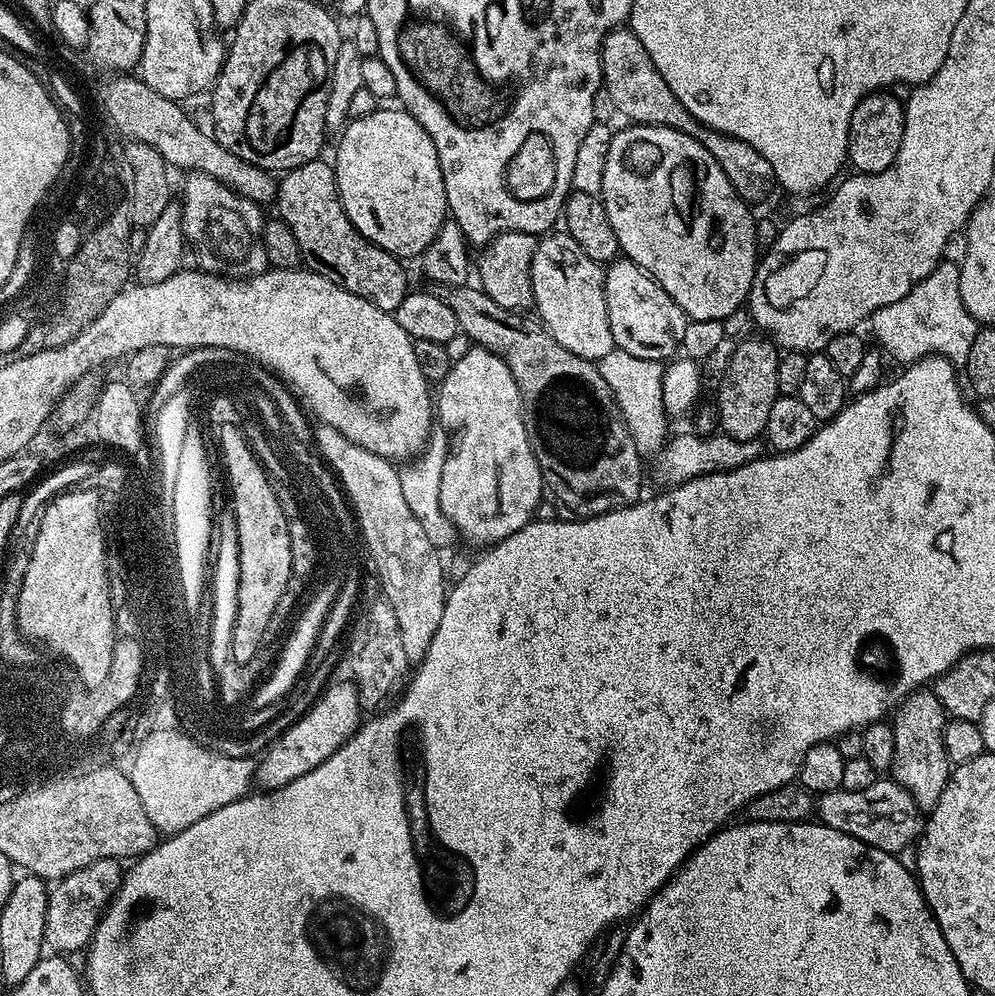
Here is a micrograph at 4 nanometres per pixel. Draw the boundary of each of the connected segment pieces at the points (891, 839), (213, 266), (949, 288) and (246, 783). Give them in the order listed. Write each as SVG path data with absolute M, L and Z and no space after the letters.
M877 778L874 786L866 786L866 790L839 788L837 792L819 793L814 812L819 823L893 854L903 853L903 848L917 839L922 828L922 813L914 798L891 778Z
M194 172L185 177L184 200L182 199L184 238L190 245L191 251L196 252L200 259L200 268L203 271L223 274L229 278L247 278L265 271L269 267L268 255L264 249L263 239L258 235L262 228L261 205L238 194L230 186L218 182L218 178L210 178L210 174Z
M941 262L924 280L919 280L898 302L882 306L870 317L872 332L879 347L889 352L900 366L915 364L926 356L945 356L954 365L968 363L970 346L978 331L976 319L966 310L960 293L960 265L953 262Z
M160 732L160 736L152 736L152 740L144 744L136 762L135 780L144 797L142 806L146 810L146 818L150 818L153 826L164 834L186 830L186 826L194 826L194 822L206 818L206 814L214 814L214 810L230 806L230 802L249 795L251 788L248 787L253 787L256 765L257 761L249 757L223 756L185 732L181 736L172 736L172 732Z

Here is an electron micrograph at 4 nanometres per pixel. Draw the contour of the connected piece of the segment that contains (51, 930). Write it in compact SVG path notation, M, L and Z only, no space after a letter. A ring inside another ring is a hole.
M99 860L74 870L74 874L63 876L51 885L46 906L45 945L56 954L83 953L92 942L92 935L98 926L105 908L112 903L112 897L120 888L122 879L120 860Z

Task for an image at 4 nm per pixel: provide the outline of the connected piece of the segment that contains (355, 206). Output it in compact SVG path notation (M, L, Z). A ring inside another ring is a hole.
M388 107L352 120L339 133L336 185L350 222L371 244L397 258L420 258L450 216L442 166L420 123L409 112Z

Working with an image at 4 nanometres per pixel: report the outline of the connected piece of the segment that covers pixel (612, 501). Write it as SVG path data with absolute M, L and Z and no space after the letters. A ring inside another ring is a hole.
M468 282L452 287L433 283L430 291L435 296L443 296L446 306L454 310L454 318L458 318L460 331L468 336L473 345L490 350L494 355L500 356L502 362L506 362L506 366L510 366L510 374L514 374L514 382L518 382L528 441L547 491L553 492L572 511L569 513L580 518L601 516L635 504L642 496L642 457L626 426L624 416L616 405L610 386L606 386L606 378L602 378L599 367L591 360L578 358L578 354L570 354L566 346L558 346L558 342L554 342L554 338L539 319L506 310L498 306L494 298L487 296L483 288L471 286Z

